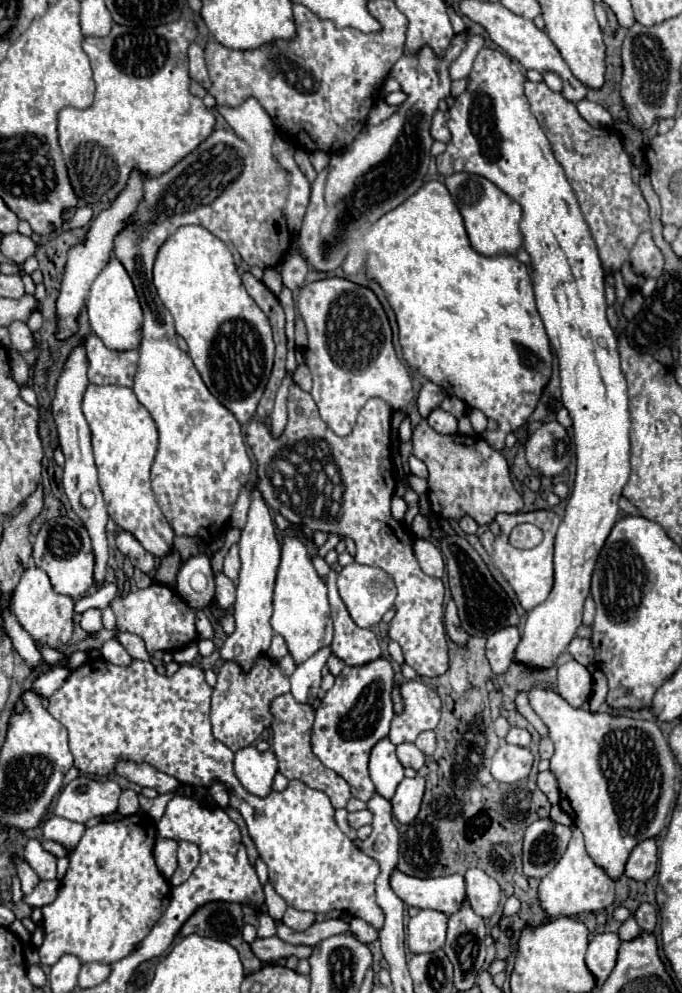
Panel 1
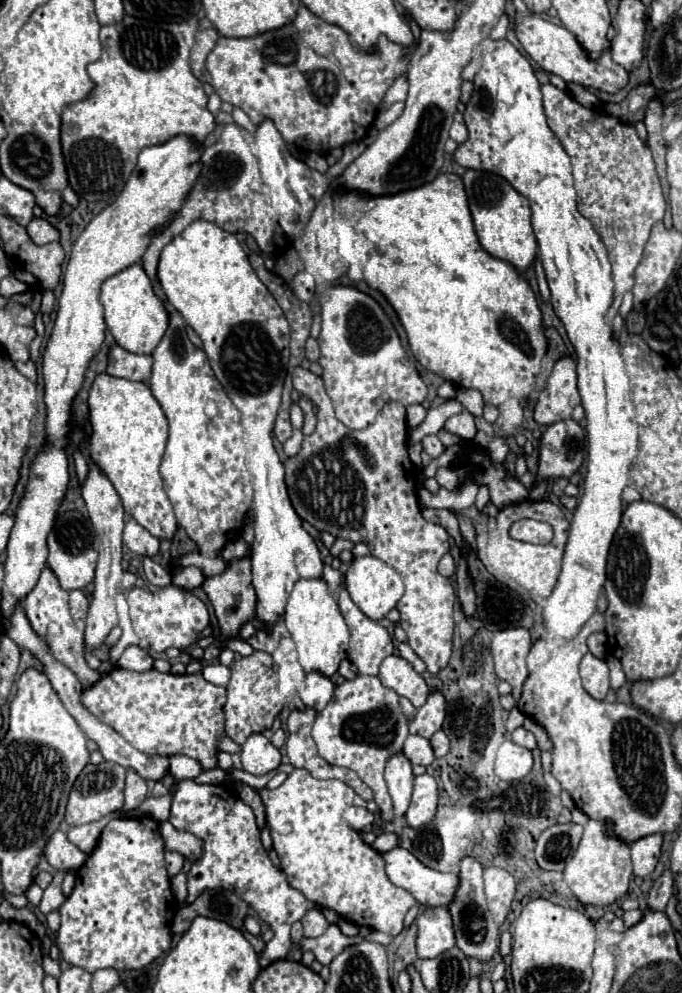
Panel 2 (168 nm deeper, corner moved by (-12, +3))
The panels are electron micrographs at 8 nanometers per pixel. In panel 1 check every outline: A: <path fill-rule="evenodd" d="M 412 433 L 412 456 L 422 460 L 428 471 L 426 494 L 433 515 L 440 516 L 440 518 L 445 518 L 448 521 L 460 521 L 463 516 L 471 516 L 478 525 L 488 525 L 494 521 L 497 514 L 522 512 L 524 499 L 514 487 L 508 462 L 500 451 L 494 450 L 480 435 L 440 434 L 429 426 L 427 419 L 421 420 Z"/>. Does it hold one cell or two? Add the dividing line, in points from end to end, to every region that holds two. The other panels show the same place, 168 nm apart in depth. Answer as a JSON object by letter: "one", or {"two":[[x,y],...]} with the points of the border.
{"A":"one"}

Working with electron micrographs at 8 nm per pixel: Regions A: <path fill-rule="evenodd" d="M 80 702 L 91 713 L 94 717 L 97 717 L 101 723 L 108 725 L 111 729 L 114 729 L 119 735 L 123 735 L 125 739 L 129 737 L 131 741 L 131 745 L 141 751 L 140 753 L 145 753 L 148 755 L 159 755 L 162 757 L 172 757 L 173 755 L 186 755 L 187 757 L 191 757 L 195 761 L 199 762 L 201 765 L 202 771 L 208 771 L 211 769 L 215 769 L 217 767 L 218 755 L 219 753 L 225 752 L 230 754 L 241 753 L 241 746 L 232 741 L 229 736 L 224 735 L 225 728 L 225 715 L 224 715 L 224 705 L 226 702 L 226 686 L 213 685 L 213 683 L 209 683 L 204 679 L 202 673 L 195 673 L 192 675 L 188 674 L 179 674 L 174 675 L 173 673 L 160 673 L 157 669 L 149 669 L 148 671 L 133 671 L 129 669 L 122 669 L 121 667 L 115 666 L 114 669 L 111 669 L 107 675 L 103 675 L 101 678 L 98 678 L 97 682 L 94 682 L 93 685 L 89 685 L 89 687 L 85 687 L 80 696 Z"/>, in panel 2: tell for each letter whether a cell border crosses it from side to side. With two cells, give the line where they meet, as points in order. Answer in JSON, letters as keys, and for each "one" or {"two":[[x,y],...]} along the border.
{"A":"one"}

